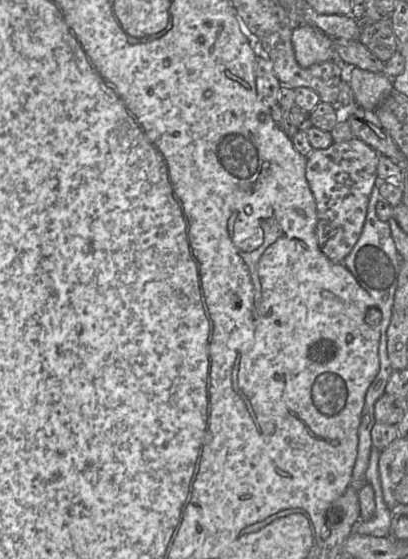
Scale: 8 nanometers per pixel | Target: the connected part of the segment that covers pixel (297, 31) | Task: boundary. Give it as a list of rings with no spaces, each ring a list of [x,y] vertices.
[[[312,25],[296,27],[292,32],[292,45],[296,60],[303,68],[338,60],[334,40]]]

